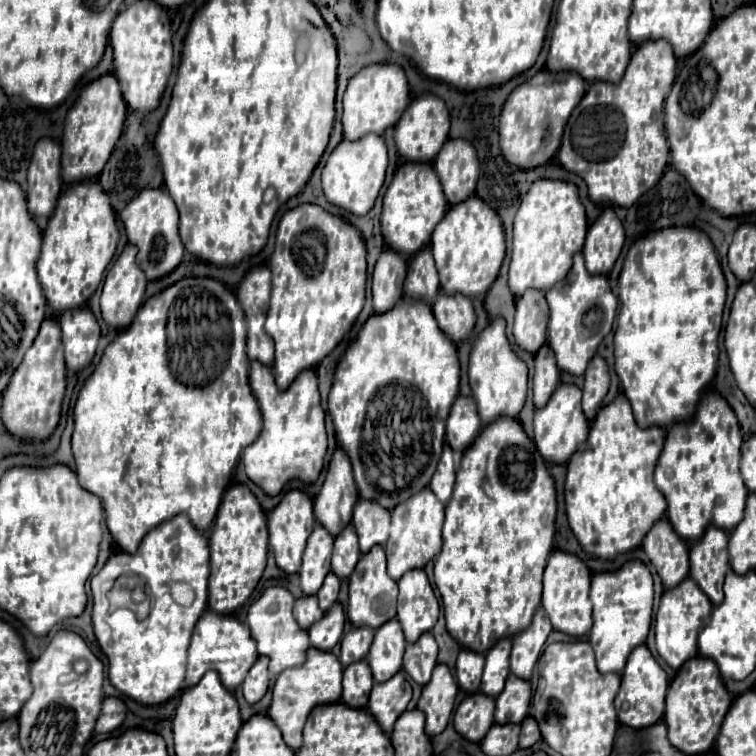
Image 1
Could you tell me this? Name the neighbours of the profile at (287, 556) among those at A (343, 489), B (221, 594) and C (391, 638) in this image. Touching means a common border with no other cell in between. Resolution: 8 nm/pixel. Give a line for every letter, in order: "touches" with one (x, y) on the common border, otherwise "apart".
A: touches (313, 510)
B: touches (267, 532)
C: apart

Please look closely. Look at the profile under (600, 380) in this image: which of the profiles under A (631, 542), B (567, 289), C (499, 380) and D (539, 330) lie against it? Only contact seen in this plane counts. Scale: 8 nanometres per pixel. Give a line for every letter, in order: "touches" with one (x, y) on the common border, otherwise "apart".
A: touches (596, 414)
B: touches (588, 363)
C: apart
D: apart

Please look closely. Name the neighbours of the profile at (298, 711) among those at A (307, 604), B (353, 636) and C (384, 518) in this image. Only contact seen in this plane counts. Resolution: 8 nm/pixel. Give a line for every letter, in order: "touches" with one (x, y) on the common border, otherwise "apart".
A: apart
B: touches (339, 660)
C: apart

